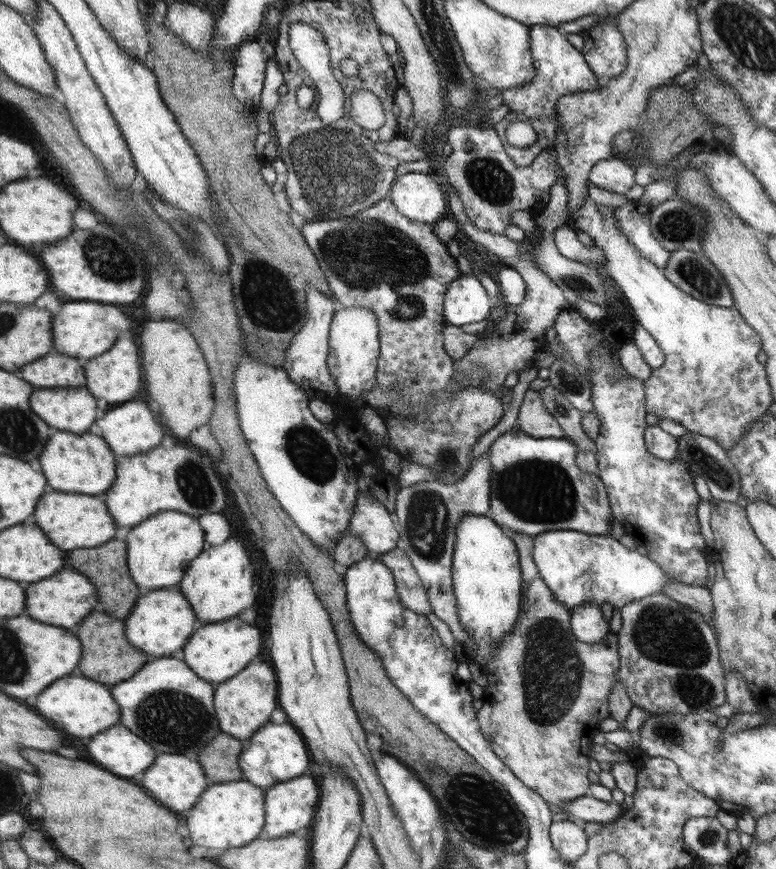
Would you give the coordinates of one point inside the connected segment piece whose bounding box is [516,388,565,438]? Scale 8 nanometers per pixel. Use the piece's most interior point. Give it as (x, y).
(534, 418)

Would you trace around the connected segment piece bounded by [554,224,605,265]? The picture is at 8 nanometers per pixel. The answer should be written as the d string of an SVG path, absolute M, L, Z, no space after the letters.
M564 224L558 227L554 232L554 238L560 254L563 254L566 258L583 263L597 262L598 264L605 264L603 250L594 245L584 245L578 241L578 236L572 226Z

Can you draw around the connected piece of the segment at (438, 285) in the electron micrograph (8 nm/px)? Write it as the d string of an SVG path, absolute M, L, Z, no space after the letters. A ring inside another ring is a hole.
M387 197L383 201L378 202L376 205L369 206L367 209L361 210L354 216L342 217L336 220L308 220L302 223L303 235L307 241L307 245L316 254L319 259L320 266L324 270L327 281L331 286L331 290L334 294L335 300L338 300L339 306L343 308L352 308L353 306L361 306L362 308L369 308L371 312L378 318L380 327L380 358L379 358L379 381L377 387L384 392L389 390L395 390L401 394L401 400L405 404L415 404L419 400L423 400L437 390L447 388L453 380L453 374L455 374L455 361L446 351L443 346L443 330L448 325L444 320L443 315L443 302L444 293L448 288L448 285L456 280L461 275L459 271L456 258L448 254L446 246L442 244L442 239L439 238L438 234L432 232L432 225L424 224L420 221L413 221L408 217L404 216L393 202L392 199Z

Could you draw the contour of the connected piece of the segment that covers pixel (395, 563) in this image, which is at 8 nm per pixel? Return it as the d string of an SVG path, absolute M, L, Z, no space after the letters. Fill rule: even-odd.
M398 546L386 554L373 556L392 571L392 575L396 578L396 590L404 606L425 617L432 613L432 604L428 599L427 589L423 586L423 580L419 578L406 551Z

